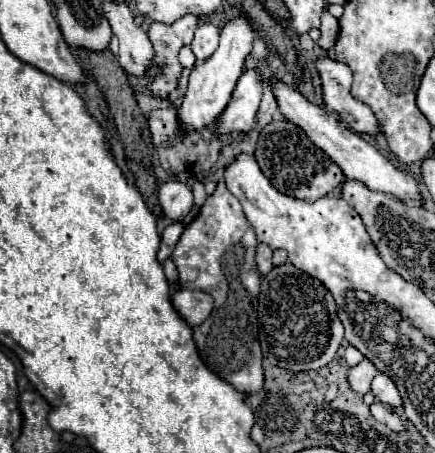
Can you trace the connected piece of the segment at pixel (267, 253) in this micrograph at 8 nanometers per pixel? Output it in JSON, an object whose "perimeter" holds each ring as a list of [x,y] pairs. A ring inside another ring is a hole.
{"perimeter":[[[259,243],[259,247],[257,247],[257,267],[259,267],[261,275],[267,275],[273,269],[271,255],[273,255],[271,247],[265,245],[265,243]]]}

